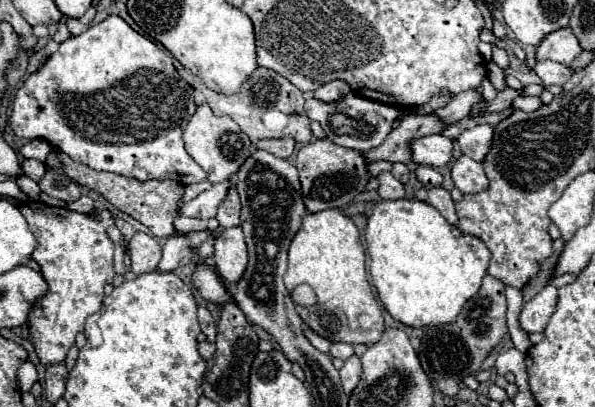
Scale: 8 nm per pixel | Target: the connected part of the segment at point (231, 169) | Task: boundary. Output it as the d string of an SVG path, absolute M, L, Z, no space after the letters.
M200 104L188 120L188 126L184 128L184 144L188 154L206 170L208 180L214 184L232 178L240 170L242 162L252 154L252 142L240 126L228 116L216 116L208 104Z

